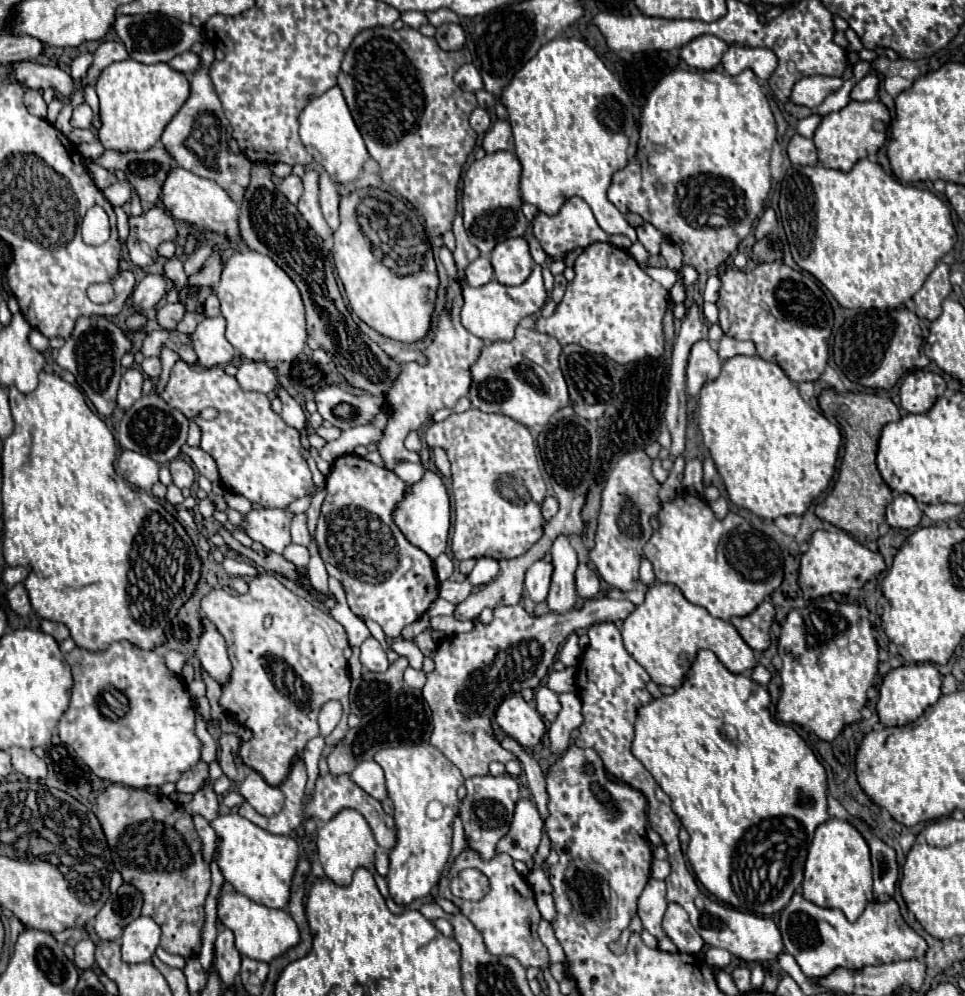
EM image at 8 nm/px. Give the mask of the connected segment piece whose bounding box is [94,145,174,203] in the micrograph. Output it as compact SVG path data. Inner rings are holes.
M156 145L144 153L118 153L106 151L102 157L94 159L102 167L114 167L126 171L132 187L138 191L140 199L156 203L162 195L162 181L174 169L174 159L164 145Z

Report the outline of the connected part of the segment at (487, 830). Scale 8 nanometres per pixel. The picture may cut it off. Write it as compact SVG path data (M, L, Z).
M504 773L498 777L486 775L486 777L470 777L466 779L468 795L462 801L460 815L466 831L466 843L472 847L482 859L490 861L496 855L496 843L506 835L506 829L510 829L510 821L514 817L514 805L520 797L520 785L518 781Z

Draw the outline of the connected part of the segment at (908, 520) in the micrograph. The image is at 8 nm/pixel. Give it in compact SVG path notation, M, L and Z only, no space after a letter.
M896 495L886 507L886 521L894 529L914 529L922 519L922 509L912 495Z

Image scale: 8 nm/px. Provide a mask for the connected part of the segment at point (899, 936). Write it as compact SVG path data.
M794 893L790 903L780 911L778 927L782 933L784 949L796 959L804 975L810 979L828 975L838 965L862 969L866 965L922 959L926 953L926 941L904 923L894 899L886 903L868 903L860 919L850 923L840 909L818 907L812 901L804 899L802 893Z

